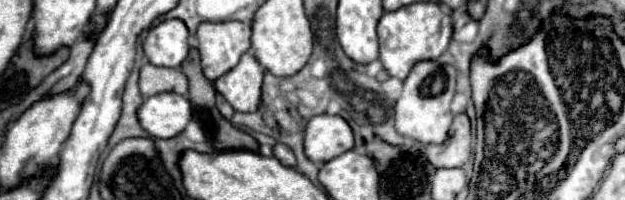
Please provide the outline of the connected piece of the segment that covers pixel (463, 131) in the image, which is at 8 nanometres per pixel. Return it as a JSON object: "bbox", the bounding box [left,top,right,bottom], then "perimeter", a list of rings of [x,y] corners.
{"bbox":[426,115,470,167],"perimeter":[[[456,115],[448,139],[440,145],[426,147],[426,159],[434,167],[462,167],[470,159],[470,119]]]}

